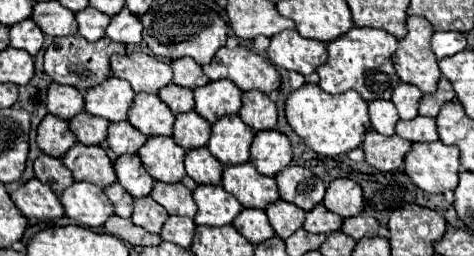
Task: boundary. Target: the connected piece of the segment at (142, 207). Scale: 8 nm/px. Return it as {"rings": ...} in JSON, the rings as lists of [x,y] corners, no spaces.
{"rings":[[[142,197],[142,199],[134,199],[134,213],[130,219],[134,225],[144,227],[150,233],[160,233],[162,225],[168,219],[168,213],[152,197]]]}

